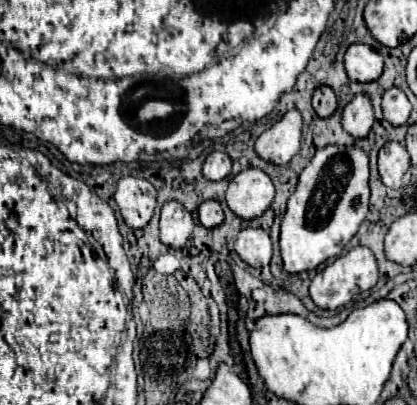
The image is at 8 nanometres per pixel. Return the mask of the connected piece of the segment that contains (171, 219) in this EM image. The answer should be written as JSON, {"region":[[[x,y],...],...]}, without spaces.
{"region":[[[166,202],[162,206],[162,216],[160,216],[160,240],[162,244],[182,250],[192,234],[194,222],[188,210],[180,202]]]}

